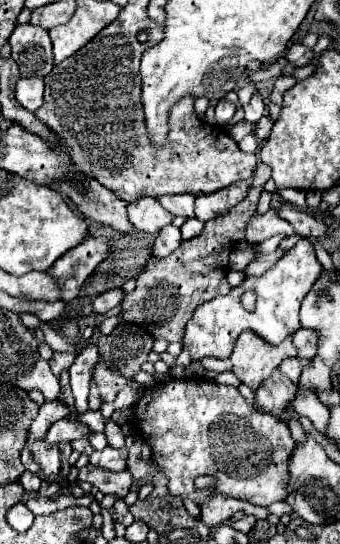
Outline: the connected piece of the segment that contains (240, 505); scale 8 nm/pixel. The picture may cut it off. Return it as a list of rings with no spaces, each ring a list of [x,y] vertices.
[[[210,494],[202,504],[200,504],[200,520],[206,522],[206,526],[214,528],[218,524],[224,524],[226,520],[230,520],[236,512],[246,512],[246,514],[252,514],[256,516],[258,520],[260,518],[268,518],[268,510],[262,508],[262,506],[254,506],[254,504],[248,504],[248,502],[242,502],[242,500],[236,500],[236,498],[230,498],[230,496],[224,496],[224,494]]]

